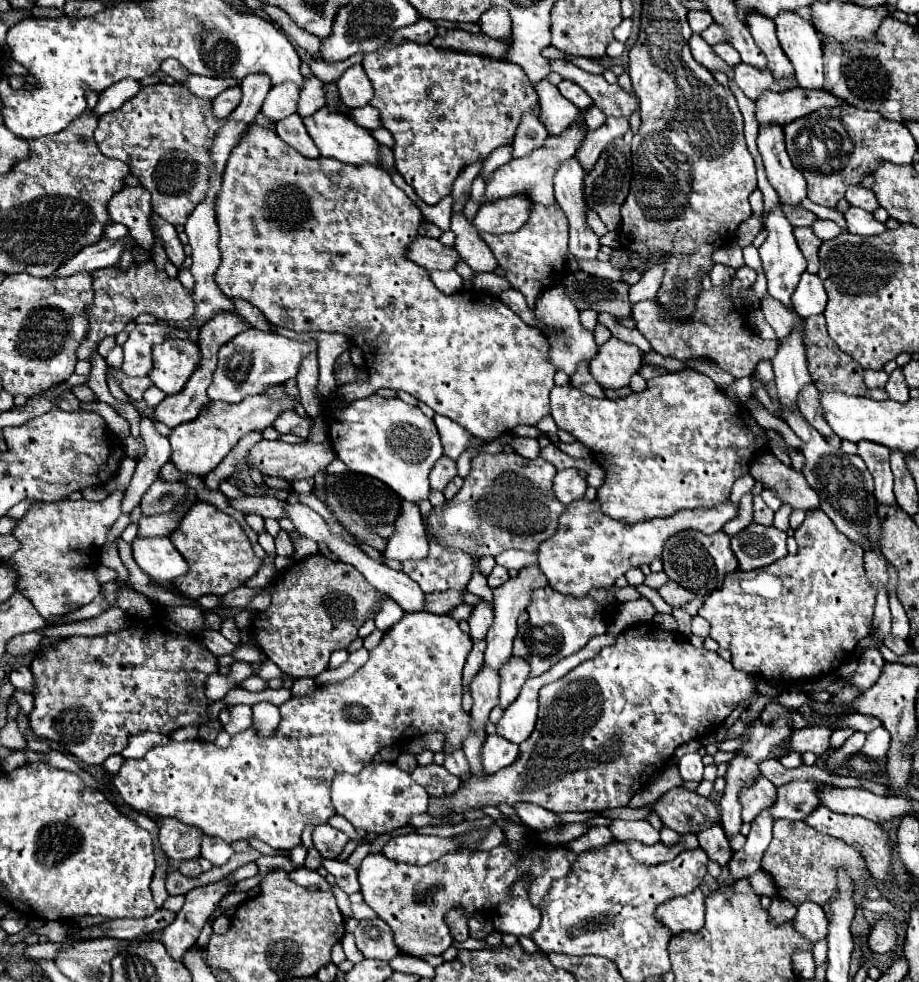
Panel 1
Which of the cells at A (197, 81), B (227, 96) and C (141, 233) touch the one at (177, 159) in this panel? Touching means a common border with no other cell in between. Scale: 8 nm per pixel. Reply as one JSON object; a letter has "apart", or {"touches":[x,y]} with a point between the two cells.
{"A":{"touches":[192,92]},"B":{"touches":[213,114]},"C":{"touches":[150,196]}}

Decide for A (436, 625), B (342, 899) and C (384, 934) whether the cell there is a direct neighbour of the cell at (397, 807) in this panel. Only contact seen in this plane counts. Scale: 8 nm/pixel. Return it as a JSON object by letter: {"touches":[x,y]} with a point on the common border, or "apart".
{"A":{"touches":[333,778]},"B":"apart","C":"apart"}

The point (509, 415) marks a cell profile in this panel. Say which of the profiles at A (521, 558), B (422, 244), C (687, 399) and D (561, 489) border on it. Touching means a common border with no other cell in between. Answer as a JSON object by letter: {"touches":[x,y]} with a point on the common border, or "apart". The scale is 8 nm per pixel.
{"A":"apart","B":{"touches":[410,258]},"C":{"touches":[549,400]},"D":"apart"}

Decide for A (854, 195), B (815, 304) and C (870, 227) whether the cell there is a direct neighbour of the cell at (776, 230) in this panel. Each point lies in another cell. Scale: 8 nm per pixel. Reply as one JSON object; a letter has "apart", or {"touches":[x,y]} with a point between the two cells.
{"A":"apart","B":{"touches":[795,288]},"C":"apart"}

